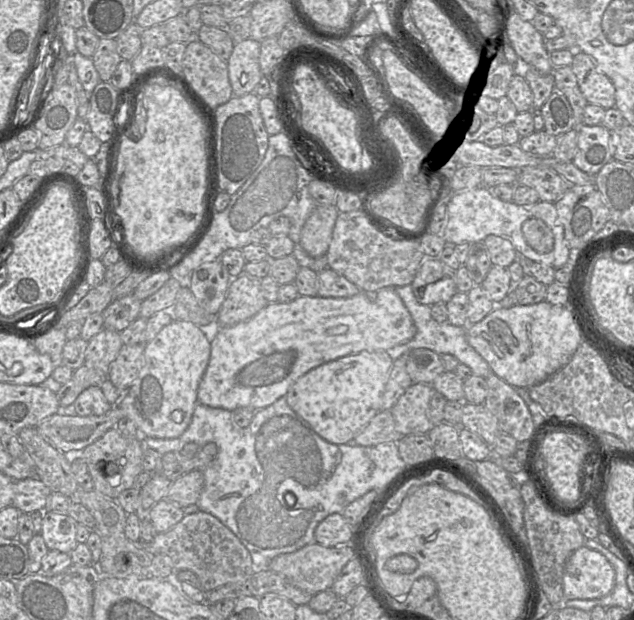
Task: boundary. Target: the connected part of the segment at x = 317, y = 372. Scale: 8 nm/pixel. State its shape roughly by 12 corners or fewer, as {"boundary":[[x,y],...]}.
{"boundary":[[361,351],[298,378],[288,405],[327,442],[383,410],[394,353]]}

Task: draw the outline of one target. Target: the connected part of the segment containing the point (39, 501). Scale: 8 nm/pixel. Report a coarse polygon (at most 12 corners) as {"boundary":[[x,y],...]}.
{"boundary":[[37,477],[16,481],[12,506],[43,512],[52,491]]}

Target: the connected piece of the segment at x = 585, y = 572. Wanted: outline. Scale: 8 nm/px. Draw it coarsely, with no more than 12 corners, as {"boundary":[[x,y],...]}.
{"boundary":[[582,546],[566,561],[564,601],[611,593],[615,571]]}

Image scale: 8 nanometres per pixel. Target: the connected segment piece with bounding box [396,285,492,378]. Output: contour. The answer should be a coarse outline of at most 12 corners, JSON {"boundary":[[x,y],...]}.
{"boundary":[[411,285],[396,292],[411,314],[414,337],[399,350],[451,354],[475,376],[492,373],[468,343],[466,327],[437,322]]}

